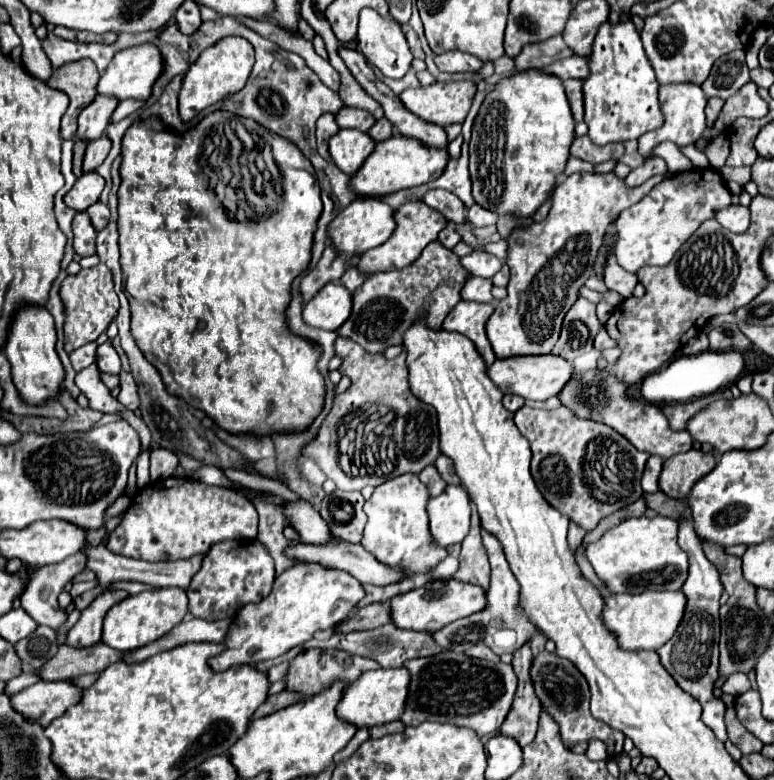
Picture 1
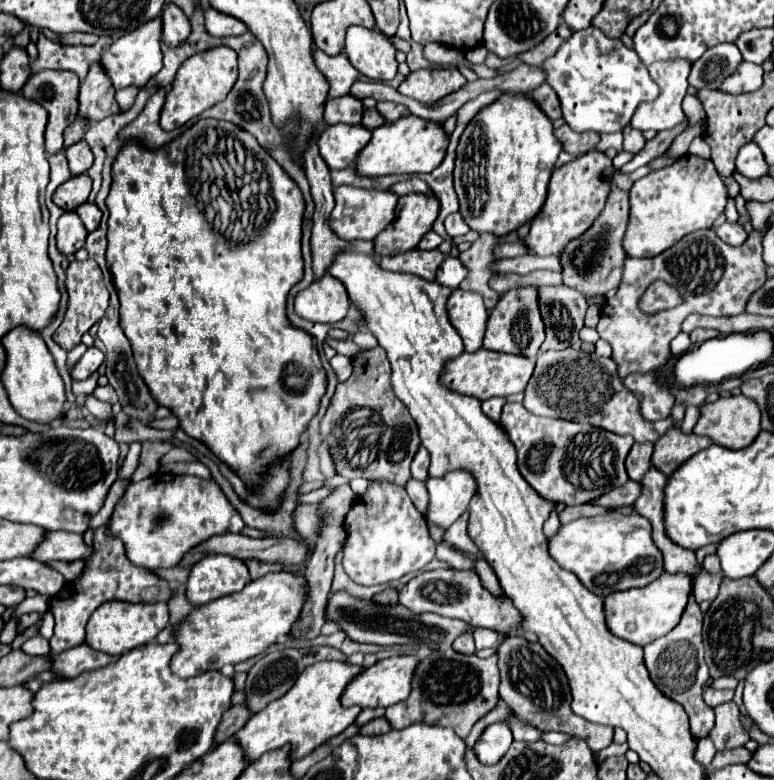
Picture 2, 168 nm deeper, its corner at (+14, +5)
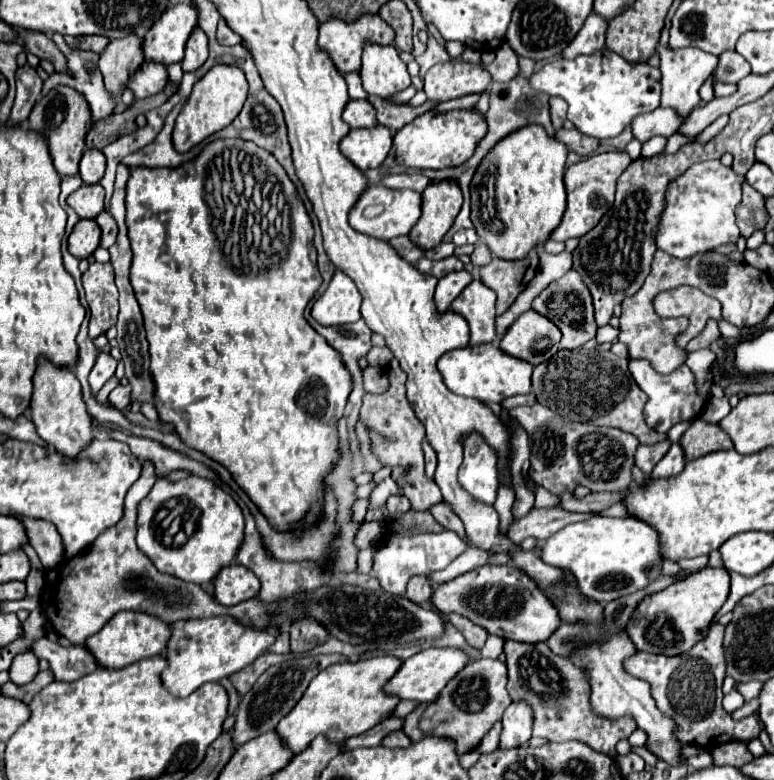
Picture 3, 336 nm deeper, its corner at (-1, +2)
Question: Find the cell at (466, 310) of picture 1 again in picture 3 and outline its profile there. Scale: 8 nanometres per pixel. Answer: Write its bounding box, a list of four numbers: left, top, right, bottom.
[452,278,496,346]

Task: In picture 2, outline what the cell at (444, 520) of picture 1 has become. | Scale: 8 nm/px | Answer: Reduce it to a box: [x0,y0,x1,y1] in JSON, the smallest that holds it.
[425,469,477,529]

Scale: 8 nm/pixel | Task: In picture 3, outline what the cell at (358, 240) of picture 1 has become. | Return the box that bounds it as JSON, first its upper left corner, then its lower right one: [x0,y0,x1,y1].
[348,186,420,240]

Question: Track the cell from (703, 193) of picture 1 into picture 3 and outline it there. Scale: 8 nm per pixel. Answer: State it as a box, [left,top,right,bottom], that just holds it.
[656,160,744,258]

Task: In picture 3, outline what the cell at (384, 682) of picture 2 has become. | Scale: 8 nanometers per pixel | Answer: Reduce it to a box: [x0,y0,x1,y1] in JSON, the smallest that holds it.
[384,648,468,702]

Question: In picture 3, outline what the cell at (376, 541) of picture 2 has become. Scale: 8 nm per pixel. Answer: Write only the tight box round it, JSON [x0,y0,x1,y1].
[372,530,468,596]

